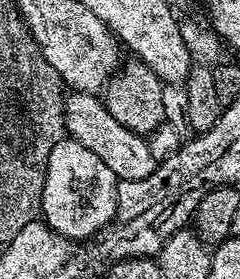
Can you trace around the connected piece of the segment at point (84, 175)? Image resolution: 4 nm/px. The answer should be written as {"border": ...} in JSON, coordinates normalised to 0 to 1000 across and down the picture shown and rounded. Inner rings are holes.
{"border":[[[271,495],[246,502],[225,523],[225,538],[208,538],[208,566],[200,570],[200,606],[192,609],[192,652],[183,656],[183,692],[175,695],[175,785],[183,799],[213,810],[250,846],[283,849],[288,864],[338,867],[363,846],[429,835],[483,781],[483,667],[488,638],[458,609],[458,595],[442,595],[442,581],[425,581],[425,566],[408,566],[408,552],[392,552],[392,538],[358,538],[358,523],[342,523],[342,509]]]}

